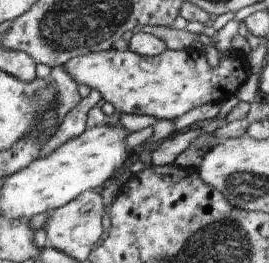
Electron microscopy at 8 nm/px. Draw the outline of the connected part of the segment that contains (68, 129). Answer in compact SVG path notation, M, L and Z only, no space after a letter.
M91 89L87 97L82 98L80 102L66 114L55 134L41 147L41 154L49 154L58 146L65 144L68 140L77 138L82 132L85 132L89 111L101 98L102 94L97 89Z

